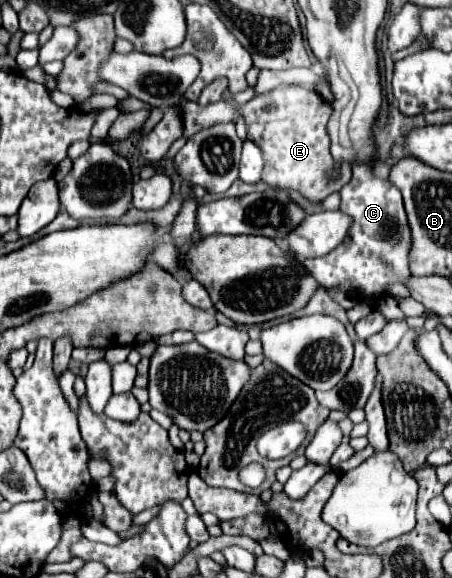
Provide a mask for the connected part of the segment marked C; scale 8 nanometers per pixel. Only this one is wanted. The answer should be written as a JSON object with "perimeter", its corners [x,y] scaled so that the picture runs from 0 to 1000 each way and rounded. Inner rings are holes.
{"perimeter":[[[788,284],[779,298],[779,311],[748,332],[757,346],[752,360],[779,377],[770,412],[721,443],[677,446],[673,460],[717,498],[774,484],[783,509],[792,505],[805,516],[841,516],[863,488],[898,488],[912,478],[903,464],[907,391],[889,339],[867,315],[832,308],[827,294],[801,284]],[[850,453],[863,460],[850,460]]]}

